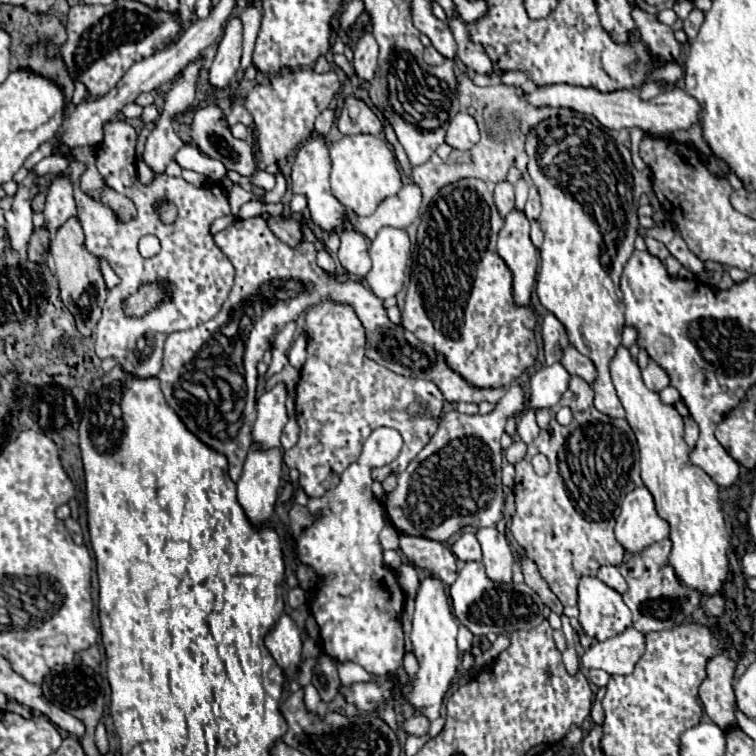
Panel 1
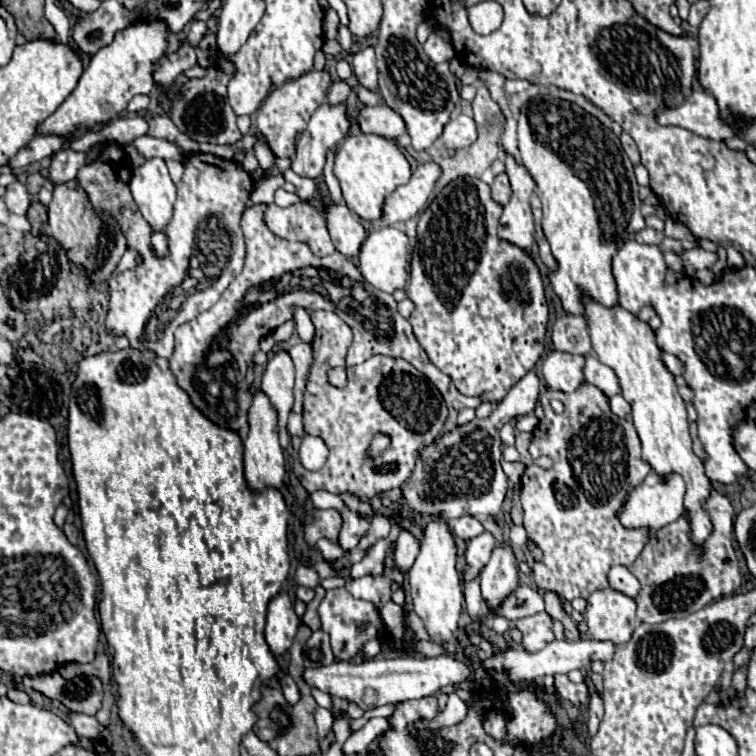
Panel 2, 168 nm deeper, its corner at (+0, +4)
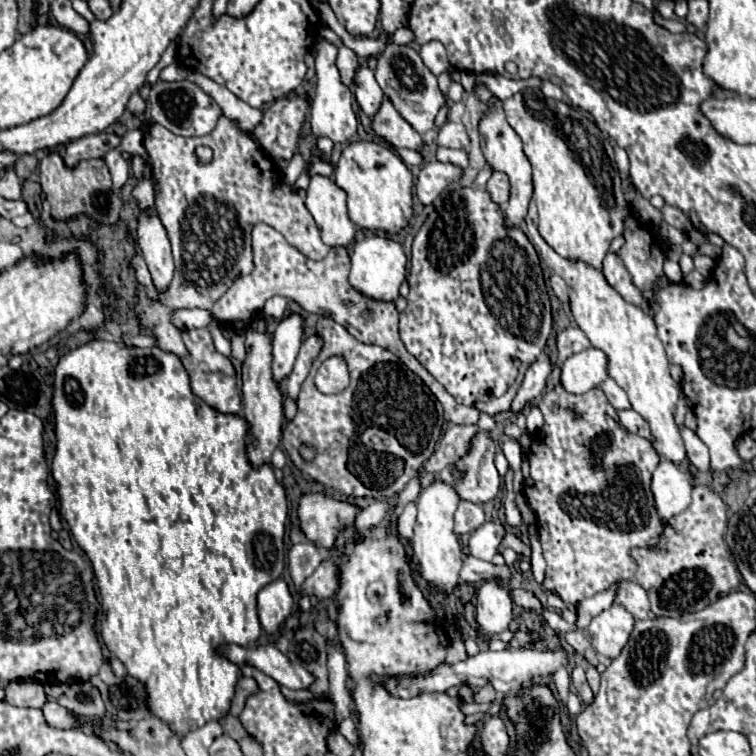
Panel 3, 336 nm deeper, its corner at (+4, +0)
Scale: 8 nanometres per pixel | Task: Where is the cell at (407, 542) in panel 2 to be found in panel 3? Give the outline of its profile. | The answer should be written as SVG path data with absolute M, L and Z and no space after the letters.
M410 502L410 504L404 508L402 516L398 518L398 524L396 524L396 536L398 536L400 540L404 540L404 542L410 542L414 524L416 524L416 506Z

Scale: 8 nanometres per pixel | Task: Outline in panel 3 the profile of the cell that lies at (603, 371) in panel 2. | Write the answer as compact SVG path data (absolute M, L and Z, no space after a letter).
M606 378L602 384L600 384L600 390L606 394L608 402L616 408L616 410L622 410L622 408L630 408L630 402L628 402L628 396L626 392L612 380L612 378Z

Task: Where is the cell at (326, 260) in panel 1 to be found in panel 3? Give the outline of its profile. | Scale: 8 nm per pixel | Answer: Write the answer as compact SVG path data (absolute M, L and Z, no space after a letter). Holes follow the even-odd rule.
M226 116L218 122L218 128L210 132L210 136L202 138L182 138L172 134L170 130L162 128L160 124L152 124L144 136L144 148L152 159L152 178L156 180L156 208L162 216L162 224L168 232L168 238L172 242L174 252L174 264L176 272L170 282L170 286L158 294L156 300L148 298L146 288L136 288L136 306L134 316L146 332L150 332L156 338L156 346L164 352L172 352L176 356L186 354L186 346L182 344L180 330L172 324L172 312L182 308L212 308L212 304L226 292L226 288L232 284L232 280L238 274L252 272L252 250L250 250L250 232L256 222L266 222L274 226L286 242L294 248L298 248L304 256L310 260L322 260L328 254L328 246L322 244L320 232L314 224L314 218L304 206L304 192L292 190L290 186L280 184L276 166L270 162L270 158L252 142L250 134L240 132L234 122L230 122ZM208 144L214 150L214 158L208 164L202 164L196 156L196 146ZM186 270L200 270L200 284L192 282L192 278L186 274Z

